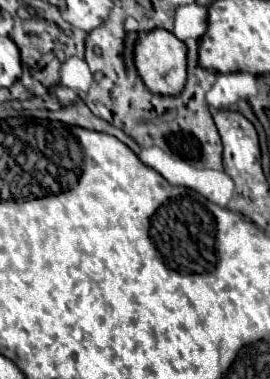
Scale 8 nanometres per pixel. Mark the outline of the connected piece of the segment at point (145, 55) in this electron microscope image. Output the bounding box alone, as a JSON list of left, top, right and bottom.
[134,28,186,96]

